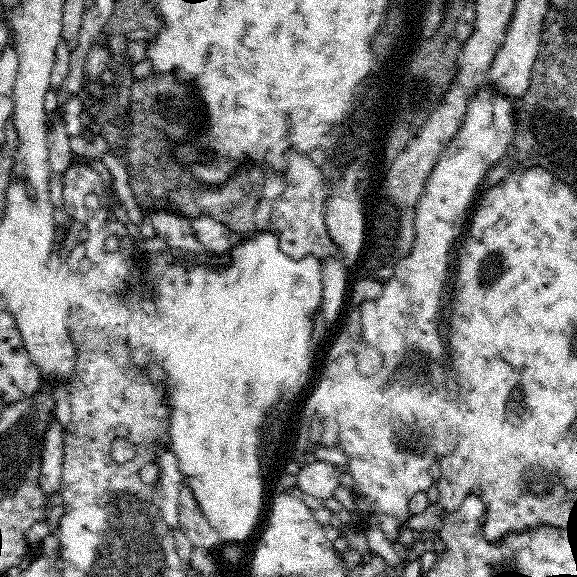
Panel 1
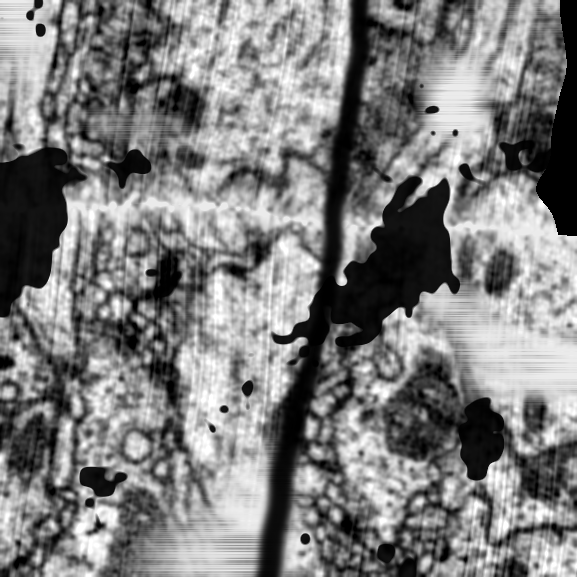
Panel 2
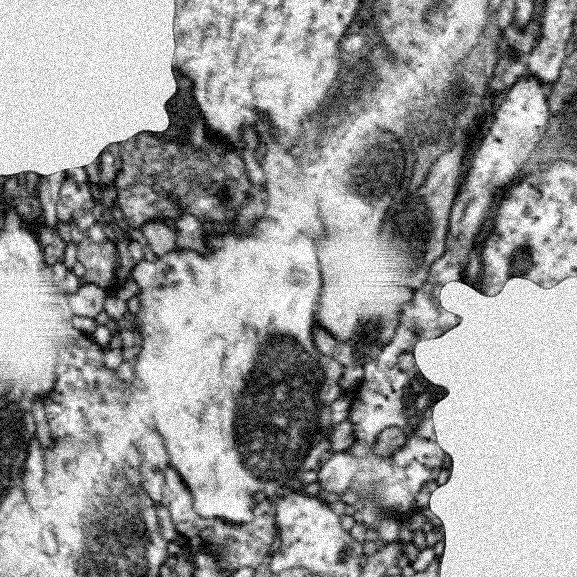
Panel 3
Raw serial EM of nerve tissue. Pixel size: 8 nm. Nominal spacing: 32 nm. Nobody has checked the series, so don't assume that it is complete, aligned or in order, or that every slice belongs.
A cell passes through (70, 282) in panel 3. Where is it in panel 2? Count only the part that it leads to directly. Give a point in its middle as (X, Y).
(104, 281)

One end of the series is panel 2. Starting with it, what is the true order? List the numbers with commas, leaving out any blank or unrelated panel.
2, 1, 3

